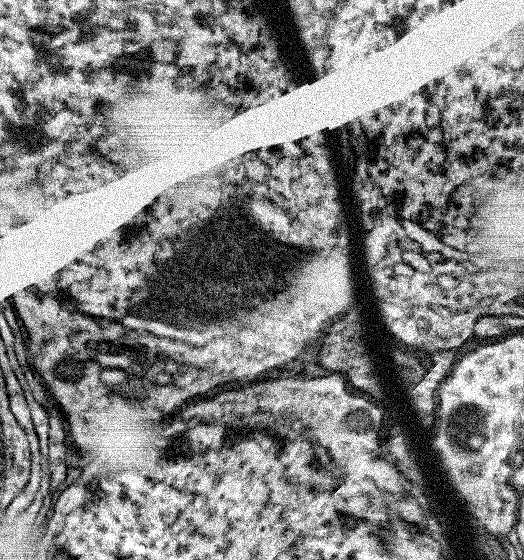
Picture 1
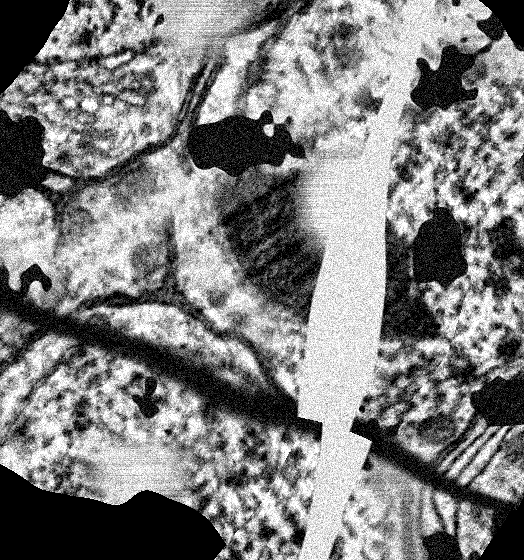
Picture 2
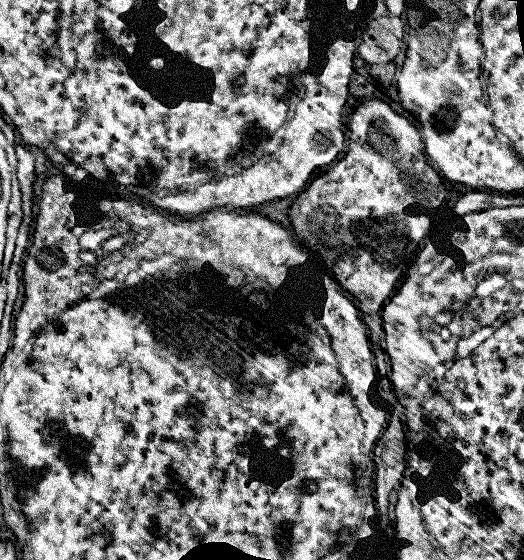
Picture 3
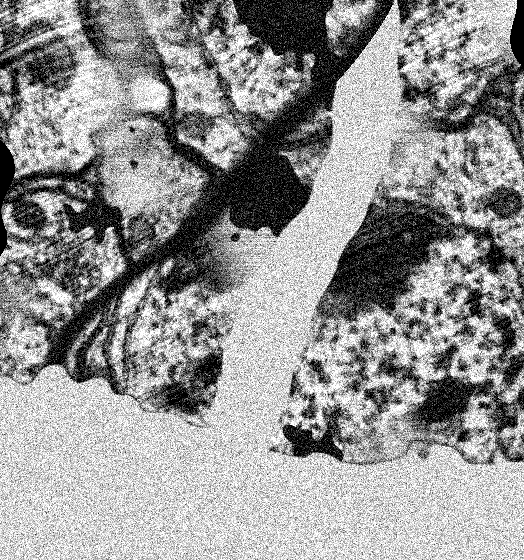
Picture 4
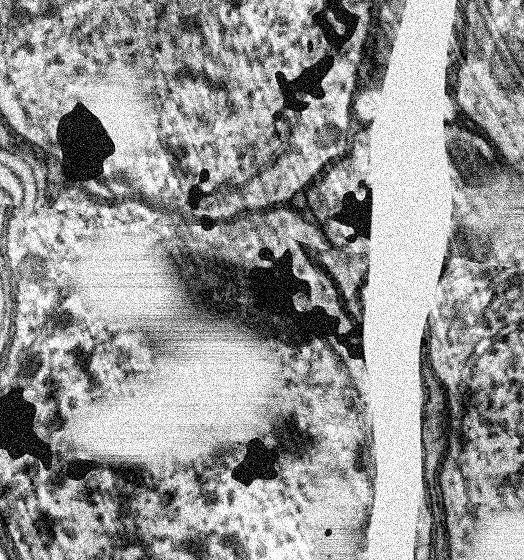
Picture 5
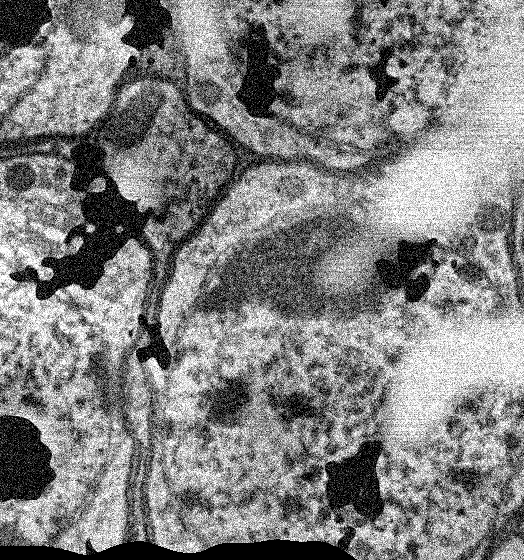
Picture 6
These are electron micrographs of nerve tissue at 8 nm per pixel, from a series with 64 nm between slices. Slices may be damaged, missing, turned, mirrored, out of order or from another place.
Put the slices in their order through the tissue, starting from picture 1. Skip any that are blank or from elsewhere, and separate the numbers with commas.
1, 3, 2, 6, 5, 4

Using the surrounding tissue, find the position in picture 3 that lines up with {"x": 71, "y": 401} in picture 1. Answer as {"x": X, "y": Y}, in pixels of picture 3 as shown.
{"x": 49, "y": 226}

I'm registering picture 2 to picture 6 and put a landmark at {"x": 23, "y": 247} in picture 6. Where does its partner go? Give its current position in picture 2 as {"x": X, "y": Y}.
{"x": 73, "y": 78}

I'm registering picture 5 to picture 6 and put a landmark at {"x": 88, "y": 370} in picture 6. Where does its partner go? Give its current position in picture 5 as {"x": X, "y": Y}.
{"x": 477, "y": 402}

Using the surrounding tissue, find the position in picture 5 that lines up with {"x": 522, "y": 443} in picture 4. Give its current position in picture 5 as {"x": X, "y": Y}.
{"x": 32, "y": 506}

